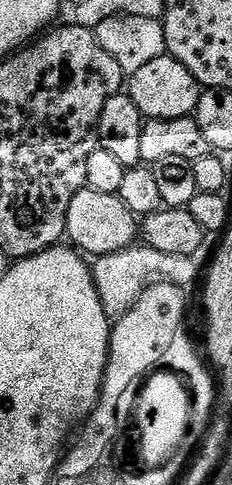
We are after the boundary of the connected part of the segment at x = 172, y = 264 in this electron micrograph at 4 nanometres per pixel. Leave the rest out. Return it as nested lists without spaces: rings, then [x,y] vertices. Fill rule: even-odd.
[[[136,244],[117,254],[96,258],[92,266],[92,279],[96,282],[104,311],[110,316],[119,316],[140,299],[140,294],[146,287],[151,286],[154,280],[175,282],[181,288],[187,287],[187,282],[192,282],[196,278],[194,263],[192,258],[166,256],[166,252],[158,252],[149,246]]]

